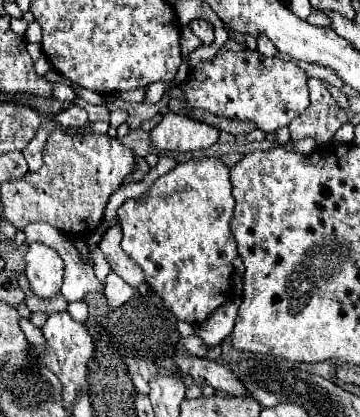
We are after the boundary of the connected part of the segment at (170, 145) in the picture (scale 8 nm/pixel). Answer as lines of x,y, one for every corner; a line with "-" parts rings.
168,111
150,133
152,145
160,151
198,151
214,145
218,137
220,131
216,127
172,111

